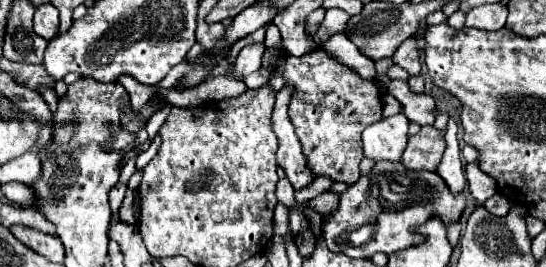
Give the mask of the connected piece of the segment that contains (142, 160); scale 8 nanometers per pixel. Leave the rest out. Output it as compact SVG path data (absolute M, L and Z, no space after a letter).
M156 134L150 147L137 157L136 169L143 170L144 167L150 162L150 160L156 155L158 152L158 147L160 147L159 137L160 136Z

